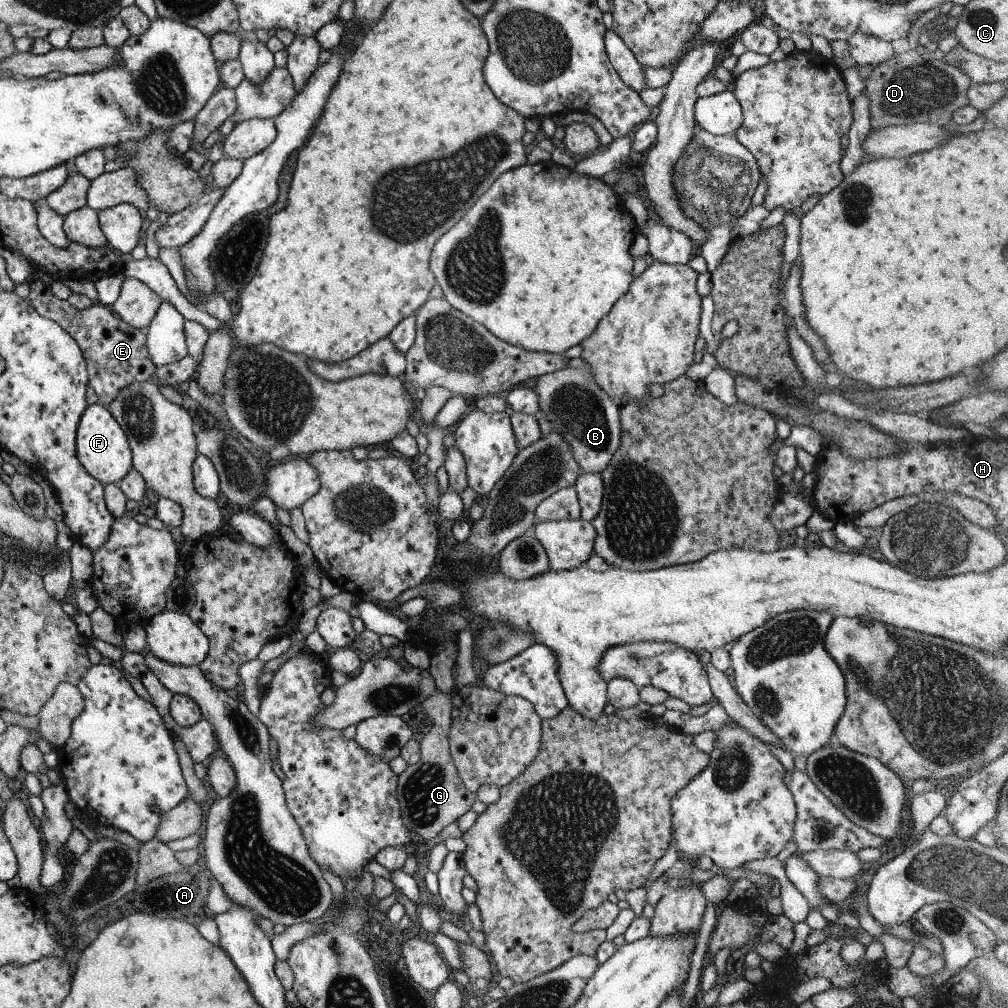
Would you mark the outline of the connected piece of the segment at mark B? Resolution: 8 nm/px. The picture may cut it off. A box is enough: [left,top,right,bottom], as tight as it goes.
[532,367,621,473]

